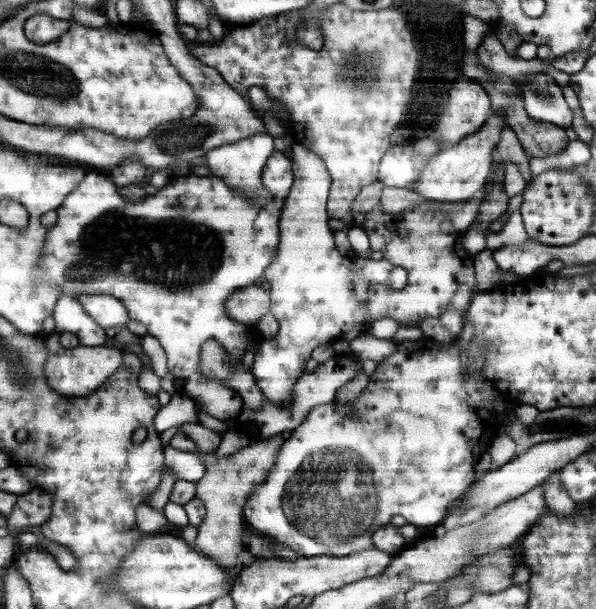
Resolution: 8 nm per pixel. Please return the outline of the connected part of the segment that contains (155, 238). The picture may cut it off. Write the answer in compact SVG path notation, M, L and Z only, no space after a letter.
M274 151L266 160L266 164L262 168L262 187L268 191L269 199L266 203L255 203L254 200L249 200L248 196L243 193L238 193L233 187L230 187L222 178L217 175L208 174L207 180L200 180L198 176L187 174L185 176L173 176L160 189L153 190L153 195L147 196L143 202L129 202L123 198L120 193L119 186L116 185L113 179L109 176L101 176L97 172L91 172L89 176L83 179L83 182L74 190L63 206L57 210L57 223L50 229L50 234L47 236L47 245L43 248L43 259L35 270L35 278L51 278L53 284L62 287L65 293L71 293L73 296L84 294L106 294L116 296L122 299L125 306L128 308L129 317L131 320L144 325L148 334L154 336L159 341L161 348L166 354L166 369L169 374L173 374L175 378L175 392L179 393L183 398L187 398L199 404L209 416L216 418L218 421L237 420L239 411L242 409L242 399L233 389L226 387L217 379L206 377L200 371L200 348L206 340L214 340L222 351L228 356L230 362L240 362L246 351L246 329L245 326L227 318L227 312L223 310L223 301L235 291L242 289L245 286L254 285L255 280L263 277L266 272L266 267L271 264L271 254L277 250L278 236L278 220L279 213L285 196L289 192L292 185L292 162L281 151Z

